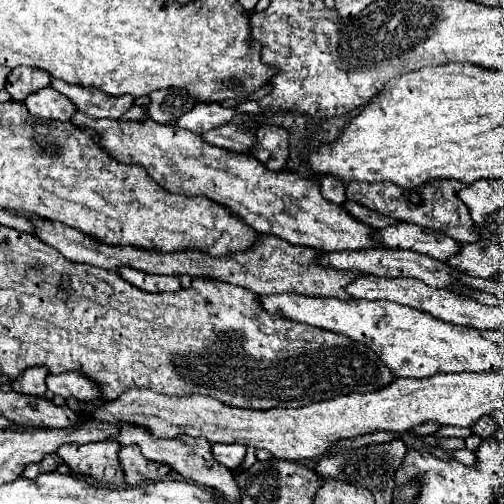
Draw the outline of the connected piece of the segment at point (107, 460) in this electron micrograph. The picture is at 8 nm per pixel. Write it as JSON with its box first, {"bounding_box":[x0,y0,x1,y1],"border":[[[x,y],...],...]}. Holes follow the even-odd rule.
{"bounding_box":[58,439,124,485],"border":[[[106,439],[86,445],[64,445],[58,449],[58,455],[78,475],[90,475],[98,481],[120,485],[124,473],[120,469],[118,451],[120,451],[120,443],[114,439]],[[86,471],[94,471],[94,473],[86,473]]]}

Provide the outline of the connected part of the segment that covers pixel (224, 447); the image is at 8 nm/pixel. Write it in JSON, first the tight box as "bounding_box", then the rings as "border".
{"bounding_box":[212,443,246,471],"border":[[[216,443],[212,445],[212,453],[214,453],[214,459],[228,467],[230,471],[238,469],[238,465],[244,461],[244,455],[246,455],[246,445],[228,445],[228,443]]]}

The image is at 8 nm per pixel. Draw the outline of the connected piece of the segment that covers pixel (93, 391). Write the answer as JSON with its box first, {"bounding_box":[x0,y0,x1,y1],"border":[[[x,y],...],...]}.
{"bounding_box":[46,371,102,403],"border":[[[68,371],[68,373],[60,373],[60,375],[48,375],[46,385],[48,385],[48,389],[54,395],[60,395],[64,399],[76,397],[80,403],[102,399],[102,393],[100,393],[96,381],[92,381],[90,377],[86,377],[80,371]]]}

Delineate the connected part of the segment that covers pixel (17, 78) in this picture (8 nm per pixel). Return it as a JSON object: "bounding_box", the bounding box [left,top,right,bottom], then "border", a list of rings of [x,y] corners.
{"bounding_box":[6,67,50,101],"border":[[[20,67],[14,69],[8,77],[6,91],[14,97],[14,101],[24,101],[30,93],[36,93],[50,85],[50,75],[44,69],[32,69],[32,67]]]}

